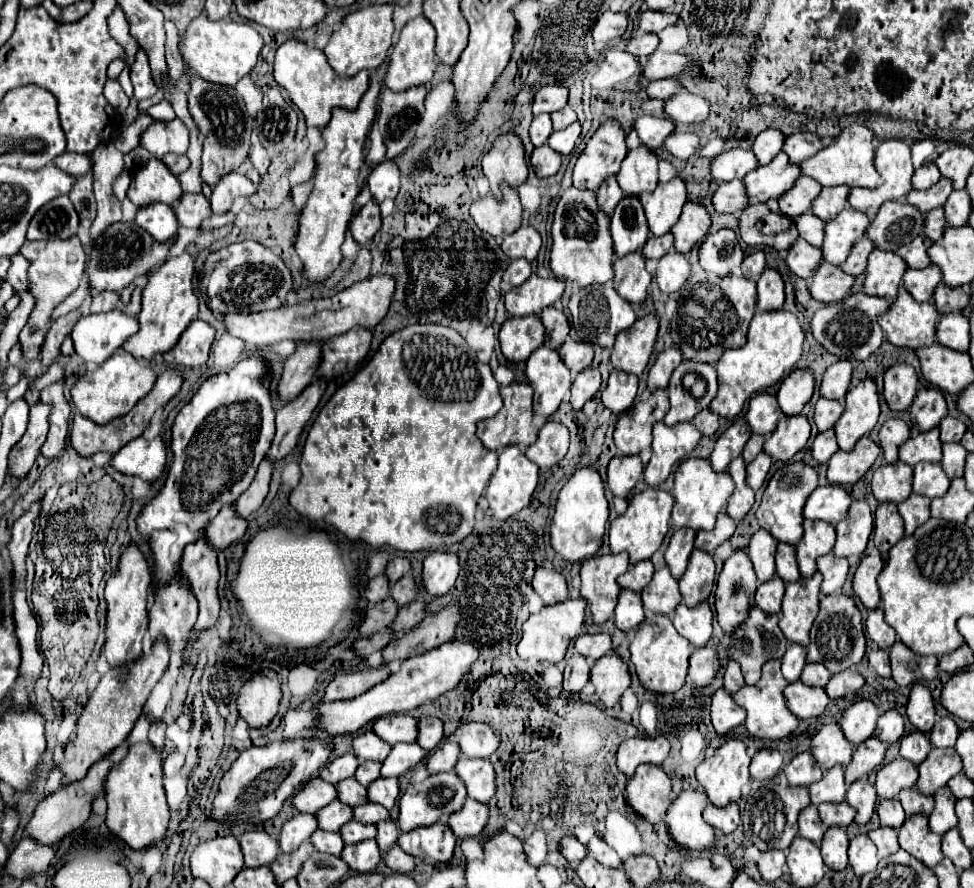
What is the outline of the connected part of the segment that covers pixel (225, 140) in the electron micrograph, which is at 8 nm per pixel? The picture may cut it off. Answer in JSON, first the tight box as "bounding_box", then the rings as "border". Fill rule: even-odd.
{"bounding_box":[189,75,253,185],"border":[[[191,75],[189,113],[193,115],[197,127],[203,135],[201,179],[209,185],[215,185],[223,175],[227,175],[233,169],[239,169],[247,161],[247,155],[251,149],[249,137],[251,137],[251,129],[253,129],[253,119],[241,99],[241,95],[235,91],[235,87],[209,83],[197,75]],[[227,117],[231,117],[231,119],[227,121]]]}

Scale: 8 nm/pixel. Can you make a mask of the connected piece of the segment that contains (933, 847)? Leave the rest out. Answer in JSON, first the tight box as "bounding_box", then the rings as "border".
{"bounding_box":[899,815,943,869],"border":[[[911,815],[905,819],[899,829],[899,845],[929,869],[933,869],[943,859],[941,837],[929,829],[925,815]]]}

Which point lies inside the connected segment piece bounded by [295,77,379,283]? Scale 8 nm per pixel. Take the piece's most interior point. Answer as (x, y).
(322, 225)

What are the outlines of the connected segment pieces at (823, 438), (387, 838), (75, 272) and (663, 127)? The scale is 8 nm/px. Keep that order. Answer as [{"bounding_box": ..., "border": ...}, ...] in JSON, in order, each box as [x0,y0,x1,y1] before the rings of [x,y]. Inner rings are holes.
[{"bounding_box":[811,429,839,463],"border":[[[829,429],[829,431],[823,431],[815,437],[813,441],[813,447],[811,447],[811,455],[817,463],[827,463],[831,459],[831,455],[839,451],[837,447],[837,441],[835,441],[835,431]]]},{"bounding_box":[377,821,399,853],"border":[[[379,821],[377,823],[377,845],[381,849],[381,853],[387,853],[387,849],[391,849],[391,845],[397,843],[397,837],[399,837],[399,829],[393,821]]]},{"bounding_box":[15,237,87,373],"border":[[[71,237],[65,241],[63,239],[59,239],[59,241],[25,241],[19,253],[31,263],[29,281],[31,281],[31,293],[37,299],[37,305],[29,317],[29,323],[21,331],[21,341],[19,341],[21,351],[23,351],[23,363],[19,363],[15,367],[23,373],[25,365],[39,357],[41,345],[43,345],[45,335],[51,325],[53,309],[79,287],[79,281],[81,281],[85,265],[87,265],[87,257],[85,257],[79,237]]]},{"bounding_box":[633,115,675,149],"border":[[[643,115],[643,117],[637,117],[633,121],[633,129],[637,131],[643,145],[647,145],[649,149],[657,149],[673,133],[675,125],[669,119],[663,119],[663,117]]]}]

